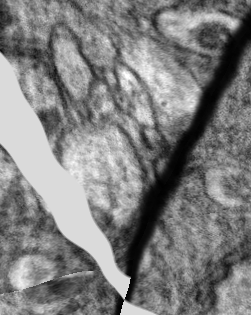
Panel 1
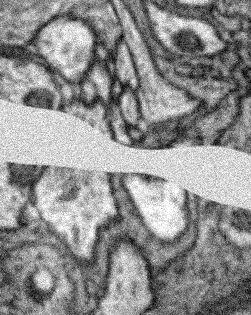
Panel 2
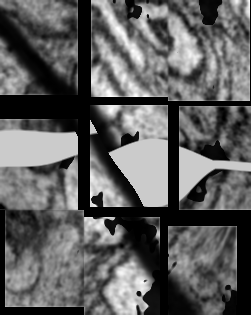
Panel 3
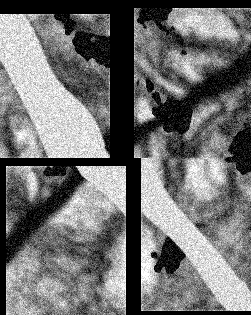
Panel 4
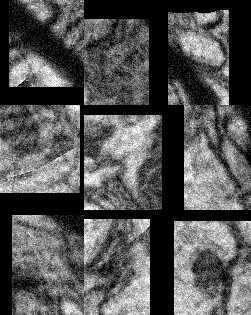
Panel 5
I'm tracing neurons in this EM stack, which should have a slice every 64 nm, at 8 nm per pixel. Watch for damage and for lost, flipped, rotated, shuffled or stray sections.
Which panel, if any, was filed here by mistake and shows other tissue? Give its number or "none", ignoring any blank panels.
none

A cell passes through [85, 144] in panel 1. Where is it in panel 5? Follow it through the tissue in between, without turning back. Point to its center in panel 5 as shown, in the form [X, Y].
[188, 200]

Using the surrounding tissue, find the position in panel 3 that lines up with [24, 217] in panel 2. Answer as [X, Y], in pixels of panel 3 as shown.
[44, 193]

